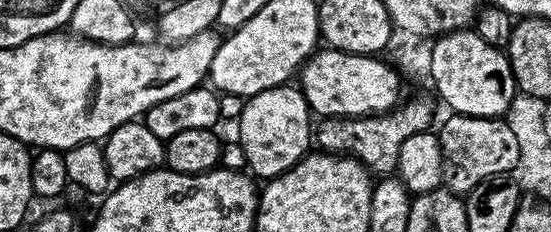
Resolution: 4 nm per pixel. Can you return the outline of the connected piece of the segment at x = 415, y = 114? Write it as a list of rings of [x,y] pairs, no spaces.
[[[415,98],[394,107],[390,112],[366,115],[364,118],[321,118],[315,126],[315,142],[322,151],[357,159],[373,176],[389,176],[394,173],[397,153],[408,137],[429,130],[433,120],[433,106]]]

